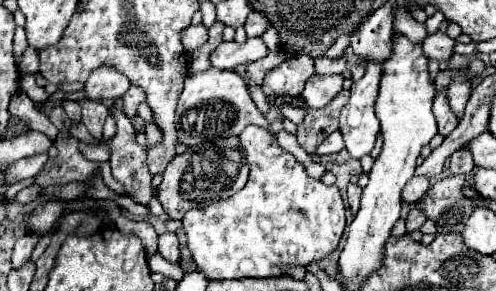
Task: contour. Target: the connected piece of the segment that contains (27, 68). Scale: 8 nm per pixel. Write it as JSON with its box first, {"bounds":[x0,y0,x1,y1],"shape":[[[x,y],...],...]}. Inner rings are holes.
{"bounds":[19,47,39,75],"shape":[[[27,47],[23,51],[21,63],[19,63],[19,73],[21,75],[33,75],[33,73],[37,73],[37,67],[39,67],[39,53],[35,49]]]}

